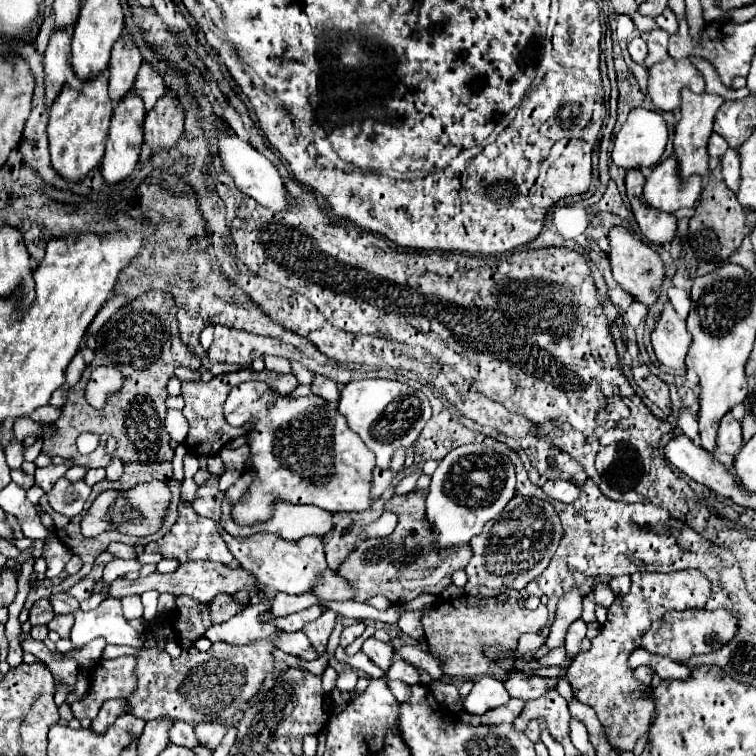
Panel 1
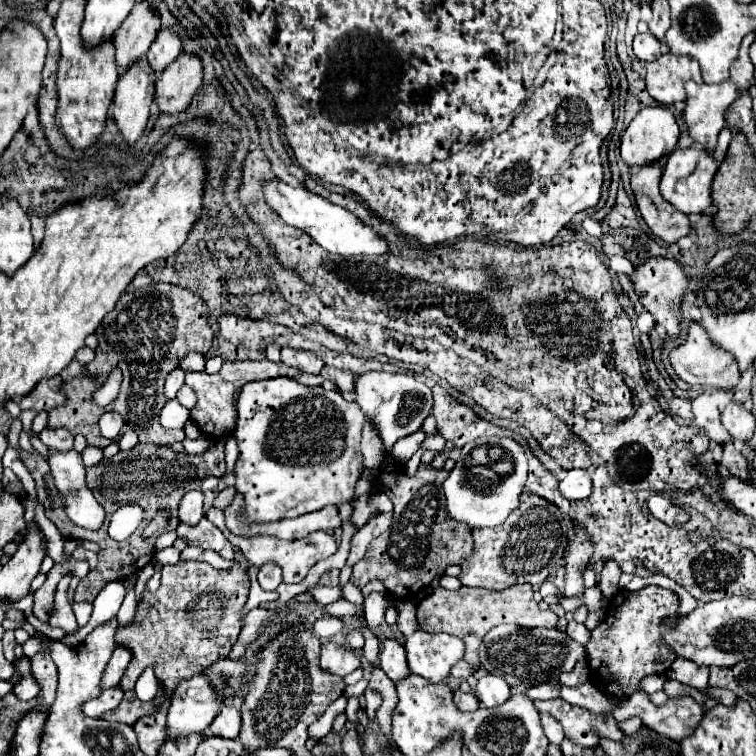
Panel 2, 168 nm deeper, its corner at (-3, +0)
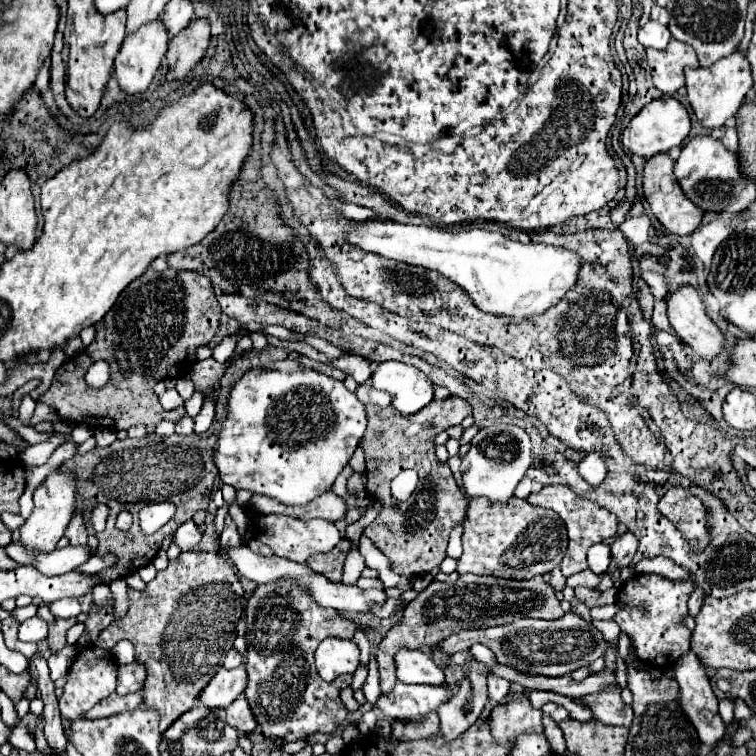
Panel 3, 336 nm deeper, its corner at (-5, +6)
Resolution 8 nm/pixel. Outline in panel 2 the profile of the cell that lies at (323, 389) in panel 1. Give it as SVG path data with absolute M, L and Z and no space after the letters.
M323 367L321 375L325 379L331 379L333 383L337 383L337 387L345 393L345 391L353 391L355 387L355 375L347 369L337 369L337 367Z

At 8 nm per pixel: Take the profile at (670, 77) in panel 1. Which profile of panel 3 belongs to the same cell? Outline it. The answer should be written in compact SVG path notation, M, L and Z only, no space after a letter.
M671 41L663 51L647 49L647 61L655 87L665 95L685 85L685 67L699 67L693 47L679 41Z

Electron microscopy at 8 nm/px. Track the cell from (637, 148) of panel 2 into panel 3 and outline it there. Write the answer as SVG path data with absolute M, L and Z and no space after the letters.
M663 97L663 99L655 99L649 105L645 105L629 121L629 125L625 127L625 131L621 133L621 139L623 139L623 145L631 153L649 159L653 155L667 153L671 147L679 147L685 141L685 137L689 135L689 129L691 129L691 119L687 115L687 109L677 99Z

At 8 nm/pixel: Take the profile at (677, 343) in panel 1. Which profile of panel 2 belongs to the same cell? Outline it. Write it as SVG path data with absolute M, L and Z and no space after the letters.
M699 323L689 325L689 335L685 337L685 341L683 341L677 349L673 349L673 351L669 353L669 357L671 357L671 365L673 365L675 373L677 373L683 381L687 381L689 385L695 385L695 387L701 385L701 387L733 389L733 387L739 385L741 375L743 375L743 373L739 371L739 367L737 367L737 359L735 359L731 353L727 353L727 351L715 347L713 341L709 339L709 335L705 333L705 329L703 329Z

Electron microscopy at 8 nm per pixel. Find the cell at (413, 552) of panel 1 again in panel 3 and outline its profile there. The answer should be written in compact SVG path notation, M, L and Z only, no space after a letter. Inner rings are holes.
M449 397L441 403L431 401L419 413L407 417L399 415L393 407L377 409L367 405L365 409L369 425L361 447L365 449L367 457L367 493L373 501L381 503L383 509L375 521L365 527L363 535L367 535L375 547L391 559L393 571L399 575L417 577L421 573L429 573L445 559L451 529L463 525L467 513L467 501L449 465L435 457L433 437L451 425L459 425L467 415L471 415L471 405L465 403L465 399ZM403 469L417 469L419 483L407 501L395 501L389 485Z

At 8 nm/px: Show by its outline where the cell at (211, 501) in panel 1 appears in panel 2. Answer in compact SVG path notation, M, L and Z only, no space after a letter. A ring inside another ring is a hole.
M211 507L207 511L207 519L217 525L223 535L237 547L241 549L241 553L249 559L251 565L257 565L261 567L263 563L267 561L275 561L281 565L283 569L283 581L285 583L299 583L303 581L303 577L307 575L307 569L311 569L317 561L321 559L327 559L329 555L333 555L337 551L337 545L335 545L335 537L331 533L325 533L325 531L313 531L309 533L307 537L303 539L295 539L295 541L285 541L285 539L279 539L279 537L273 537L273 535L253 535L253 537L241 537L241 535L233 535L227 527L225 527L225 517L223 517L223 511L221 509L215 509ZM313 543L313 545L311 545Z

